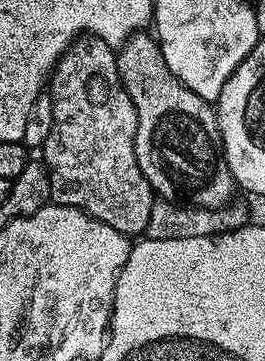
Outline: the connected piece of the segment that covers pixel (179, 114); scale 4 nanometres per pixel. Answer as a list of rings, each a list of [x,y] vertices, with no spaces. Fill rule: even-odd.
[[[138,32],[128,35],[123,45],[125,47],[120,47],[117,55],[117,67],[137,113],[135,160],[147,184],[151,184],[154,195],[166,202],[178,202],[203,209],[229,206],[235,198],[233,197],[235,181],[231,168],[225,163],[225,156],[221,149],[222,131],[216,109],[210,103],[203,101],[191,88],[184,86],[173,75],[171,68],[167,68],[167,60],[163,60],[161,43],[152,33]]]

